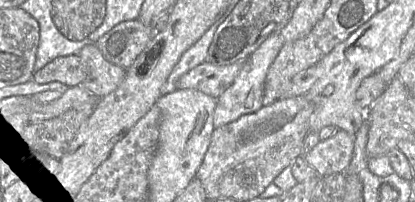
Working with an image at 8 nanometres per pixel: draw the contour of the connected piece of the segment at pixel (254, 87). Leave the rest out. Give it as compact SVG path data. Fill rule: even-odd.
M280 33L267 38L247 59L233 83L216 100L214 111L214 128L221 127L237 120L245 114L259 110L263 106L264 85L269 67L283 47L284 42Z

